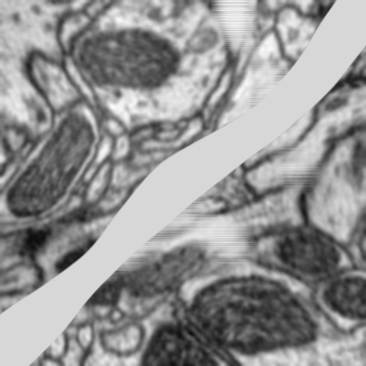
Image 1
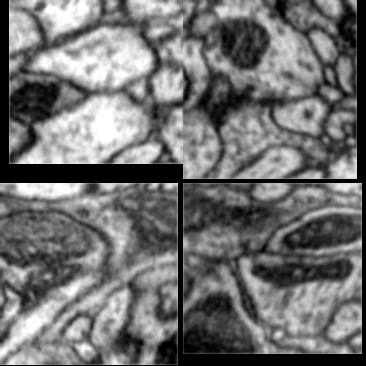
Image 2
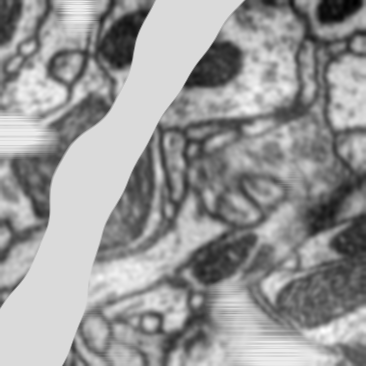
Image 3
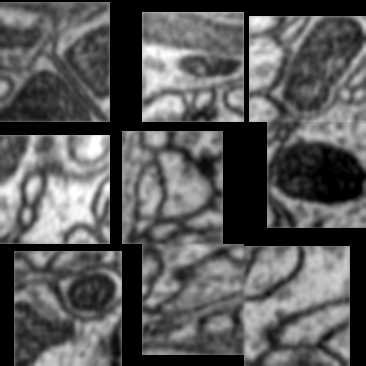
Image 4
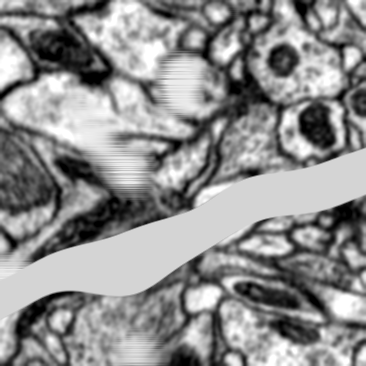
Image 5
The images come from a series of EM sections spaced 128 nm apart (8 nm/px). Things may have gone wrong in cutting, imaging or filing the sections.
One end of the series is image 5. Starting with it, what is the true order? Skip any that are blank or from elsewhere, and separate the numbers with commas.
5, 2, 4, 1, 3

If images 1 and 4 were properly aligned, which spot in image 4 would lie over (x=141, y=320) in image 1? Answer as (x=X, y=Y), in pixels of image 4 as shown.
(x=16, y=71)

